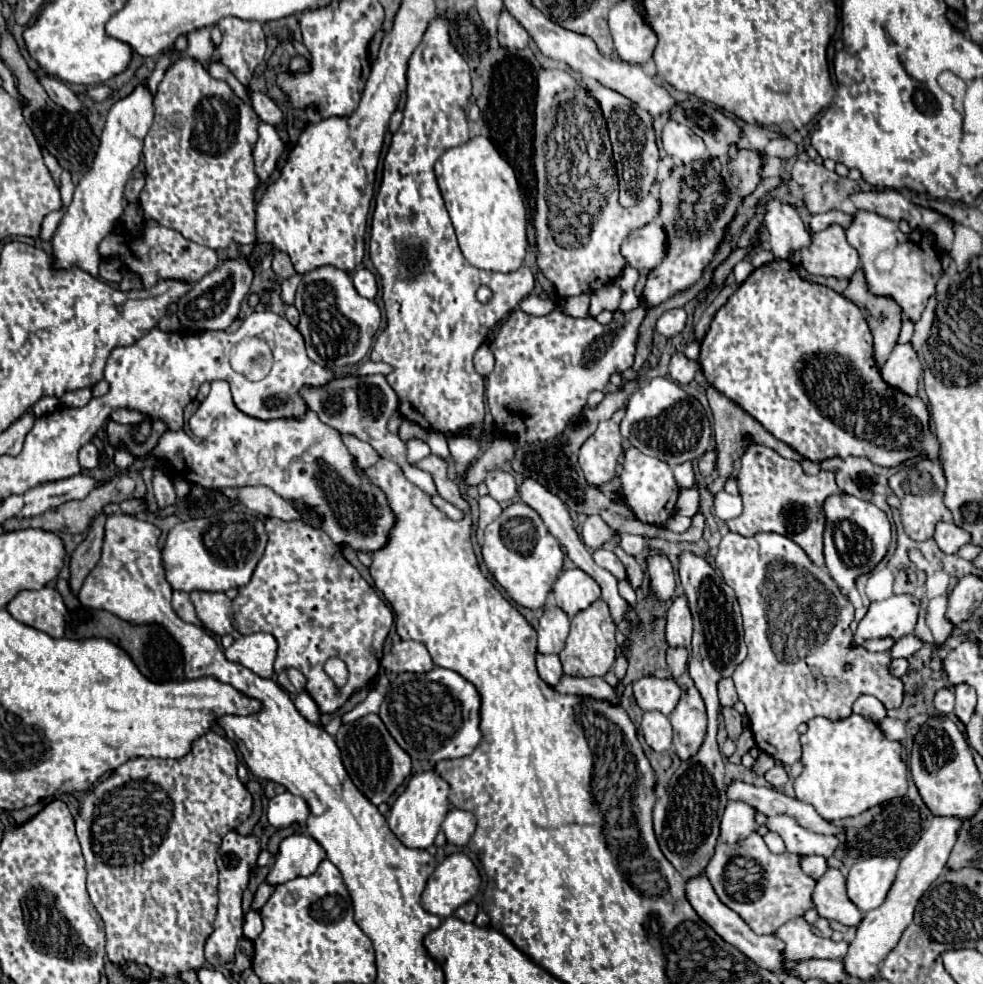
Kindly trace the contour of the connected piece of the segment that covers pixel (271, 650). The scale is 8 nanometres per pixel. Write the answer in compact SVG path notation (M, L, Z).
M257 632L235 640L225 650L225 656L229 662L239 662L261 678L271 678L275 674L273 672L275 652L277 652L277 640L271 634Z

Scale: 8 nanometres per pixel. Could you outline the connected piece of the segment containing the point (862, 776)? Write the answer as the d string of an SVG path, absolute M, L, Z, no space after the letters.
M859 714L841 720L813 718L809 730L801 736L803 772L795 780L795 794L801 802L811 804L823 820L841 820L887 800L905 796L907 766L901 760L901 744L887 740L881 728Z

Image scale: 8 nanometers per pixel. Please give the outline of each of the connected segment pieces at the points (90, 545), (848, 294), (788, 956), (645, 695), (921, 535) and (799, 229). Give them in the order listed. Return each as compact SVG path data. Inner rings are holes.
M101 514L101 516L97 516L93 520L93 526L91 526L87 538L71 554L71 562L69 562L69 570L71 570L69 586L71 586L71 592L75 596L77 596L79 588L81 588L81 584L83 584L85 576L99 562L101 544L103 544L103 524L105 524L105 514Z
M857 270L851 278L847 290L843 292L847 300L859 306L863 312L871 332L873 332L873 350L875 360L879 366L885 364L885 360L891 354L893 344L897 342L899 330L901 330L901 310L895 306L893 298L879 298L867 290L867 282L863 278L863 270Z
M793 918L791 922L783 924L775 934L785 942L783 958L787 966L793 966L797 962L811 960L811 958L829 958L829 960L843 958L849 946L847 940L833 942L831 938L815 936L809 924L805 922L805 918Z
M643 676L633 684L635 700L643 710L659 710L671 714L681 698L681 688L677 682L659 680L655 676Z
M923 458L913 466L899 468L891 478L889 478L889 488L895 492L895 496L901 500L901 524L903 530L907 532L909 538L921 542L929 540L935 532L937 522L951 522L951 512L943 504L943 490L945 490L945 476L939 460Z
M769 198L763 222L771 234L771 250L775 258L789 260L791 250L807 246L811 240L811 232L799 218L797 210L787 202Z

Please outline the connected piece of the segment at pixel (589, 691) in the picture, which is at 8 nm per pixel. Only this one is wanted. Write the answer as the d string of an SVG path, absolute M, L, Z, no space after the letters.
M563 674L559 680L559 686L553 686L559 694L579 694L579 696L591 696L597 700L609 700L613 704L619 702L615 690L603 680L603 678L571 678Z

